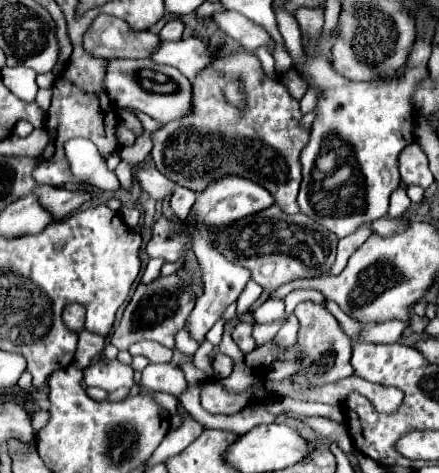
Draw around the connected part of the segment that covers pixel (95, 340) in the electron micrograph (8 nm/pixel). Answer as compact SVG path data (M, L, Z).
M83 330L81 336L79 336L79 346L77 346L77 354L75 354L75 362L73 364L79 370L87 368L93 362L93 358L99 358L101 356L103 346L105 346L105 340L101 336Z

